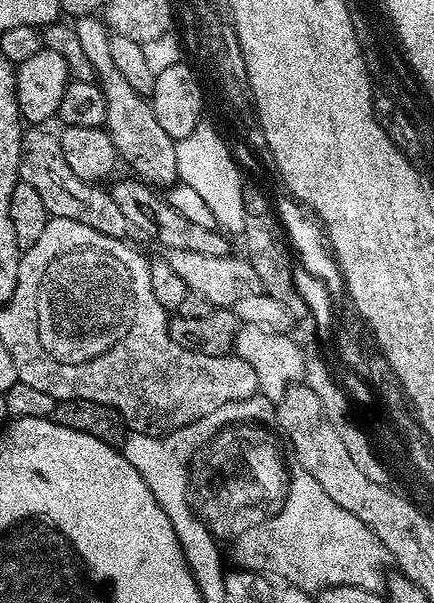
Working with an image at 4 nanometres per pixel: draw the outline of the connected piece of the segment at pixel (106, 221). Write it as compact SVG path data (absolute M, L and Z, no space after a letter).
M30 127L23 132L18 175L21 181L30 184L40 194L50 217L76 219L76 223L84 223L100 231L100 235L125 238L126 232L131 232L132 226L128 219L124 219L120 207L116 207L116 199L112 199L105 188L101 189L101 184L80 179L80 175L72 172L57 136L53 132L50 134L46 127Z

